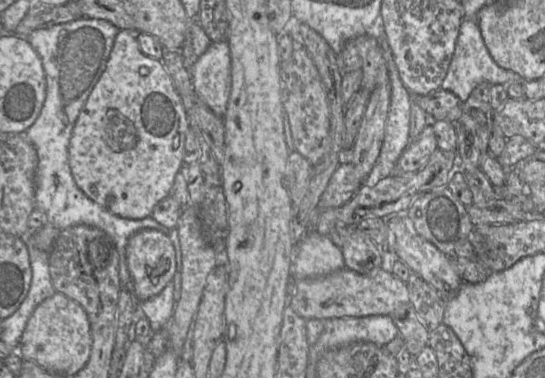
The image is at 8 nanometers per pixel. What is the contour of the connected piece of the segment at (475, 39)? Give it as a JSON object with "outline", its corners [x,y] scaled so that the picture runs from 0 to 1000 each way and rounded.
{"outline":[[[851,48],[844,63],[833,143],[818,204],[811,217],[809,235],[833,246],[851,270],[861,259],[870,233],[886,217],[895,217],[903,225],[919,222],[928,228],[934,220],[956,220],[961,225],[963,212],[952,196],[928,185],[910,169],[888,114],[873,50]]]}

